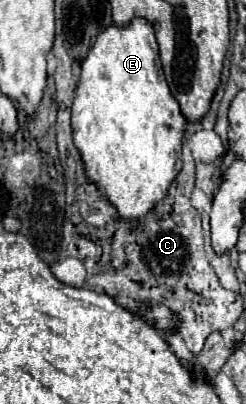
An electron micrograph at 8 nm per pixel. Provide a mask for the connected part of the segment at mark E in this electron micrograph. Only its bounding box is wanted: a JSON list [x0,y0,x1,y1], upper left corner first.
[71,18,187,222]

